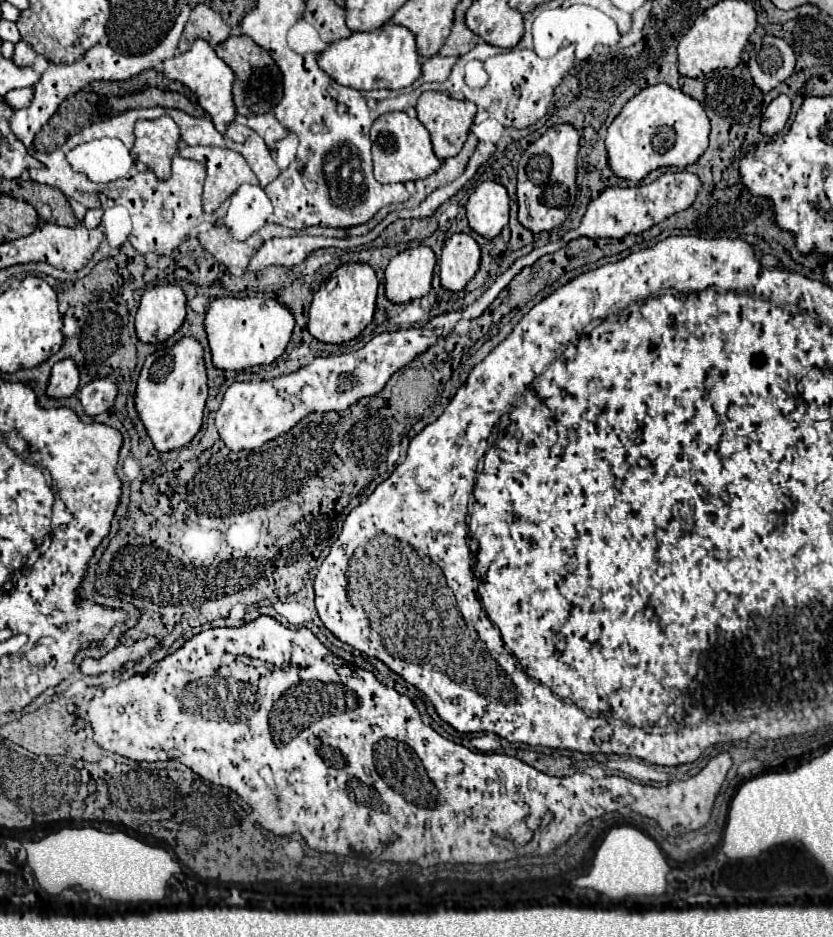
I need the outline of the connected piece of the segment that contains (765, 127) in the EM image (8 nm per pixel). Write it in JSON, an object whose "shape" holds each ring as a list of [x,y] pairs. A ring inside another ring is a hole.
{"shape":[[[787,95],[775,97],[769,103],[769,107],[765,109],[765,113],[763,113],[763,121],[761,121],[761,129],[759,131],[765,137],[773,137],[773,135],[781,133],[783,127],[787,125],[789,113],[791,113],[791,99]]]}

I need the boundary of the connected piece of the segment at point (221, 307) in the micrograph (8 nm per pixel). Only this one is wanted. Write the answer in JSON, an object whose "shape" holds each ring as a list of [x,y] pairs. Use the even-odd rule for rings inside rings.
{"shape":[[[221,297],[209,303],[205,321],[203,321],[213,365],[223,371],[241,371],[255,365],[269,365],[279,355],[283,355],[295,319],[289,309],[275,299],[257,299],[257,297]]]}

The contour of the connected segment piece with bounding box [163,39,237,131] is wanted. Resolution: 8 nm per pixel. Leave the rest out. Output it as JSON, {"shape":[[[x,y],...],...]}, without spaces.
{"shape":[[[197,39],[191,49],[183,55],[175,55],[173,59],[167,59],[163,63],[163,73],[173,79],[173,81],[181,81],[183,85],[187,85],[199,99],[199,105],[207,111],[207,115],[211,117],[211,121],[215,123],[215,127],[219,131],[227,131],[227,127],[233,123],[237,111],[235,111],[235,103],[231,99],[231,87],[235,81],[235,73],[231,71],[231,67],[217,57],[215,49],[203,41]]]}

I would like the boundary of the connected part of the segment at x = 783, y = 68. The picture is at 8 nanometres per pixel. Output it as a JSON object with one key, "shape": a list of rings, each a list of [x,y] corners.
{"shape":[[[765,35],[749,57],[749,71],[755,85],[769,93],[795,71],[795,53],[783,39]]]}

